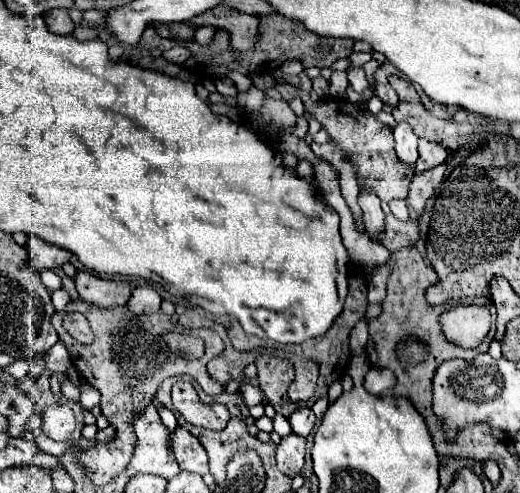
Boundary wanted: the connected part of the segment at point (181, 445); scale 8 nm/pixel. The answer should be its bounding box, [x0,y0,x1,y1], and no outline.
[172,428,208,476]

